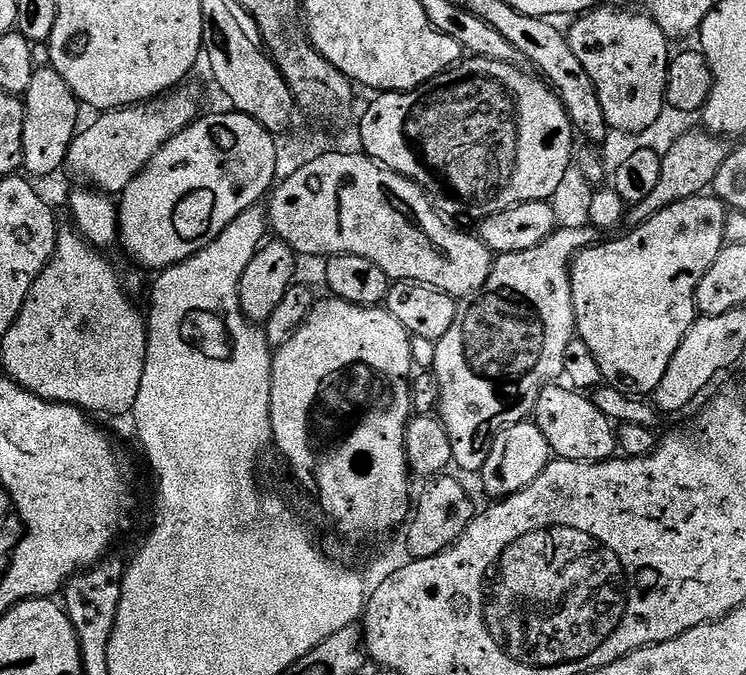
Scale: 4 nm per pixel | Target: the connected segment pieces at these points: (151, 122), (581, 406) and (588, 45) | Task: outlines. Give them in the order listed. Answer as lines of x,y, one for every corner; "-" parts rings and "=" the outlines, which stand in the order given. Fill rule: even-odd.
173,90
143,106
118,108
97,115
88,129
77,131
68,151
67,171
72,171
85,185
105,194
123,194
126,186
158,154
158,150
182,129
189,128
201,115
200,104
188,92
=
563,383
547,384
541,390
536,403
534,423
540,427
542,434
546,434
546,442
561,460
584,460
587,464
597,464
599,460
610,460
617,455
618,432
613,421
608,420
606,414
602,414
602,410
598,410
596,403
583,391
573,390
=
607,6
594,8
577,15
571,21
572,29
566,32
570,50
574,50
594,82
602,114
606,114
613,133
648,132
666,112
670,37
651,16
640,10
631,11

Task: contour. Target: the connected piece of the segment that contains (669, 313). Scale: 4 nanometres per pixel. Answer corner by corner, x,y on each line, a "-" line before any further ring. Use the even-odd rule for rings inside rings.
715,194
691,196
682,202
674,202
670,206
666,206
666,210
654,214
644,224
635,225
628,230
632,232
626,233
625,236
620,236
617,240
608,240
605,244
597,242
583,248
576,255
575,260
572,261
572,301
576,311
576,331
578,339
586,342
586,346
590,346
590,354
594,354
594,362
598,362
598,370
605,385
627,392
629,396
647,397
649,394
655,393
658,382
662,382
662,378
666,374
666,366
670,366
670,358
674,358
674,350
678,350
686,330
690,330
690,326
698,318
696,310
698,282
702,282
706,270
710,270
710,266
714,266
718,254
726,247
724,243
725,211
724,201

